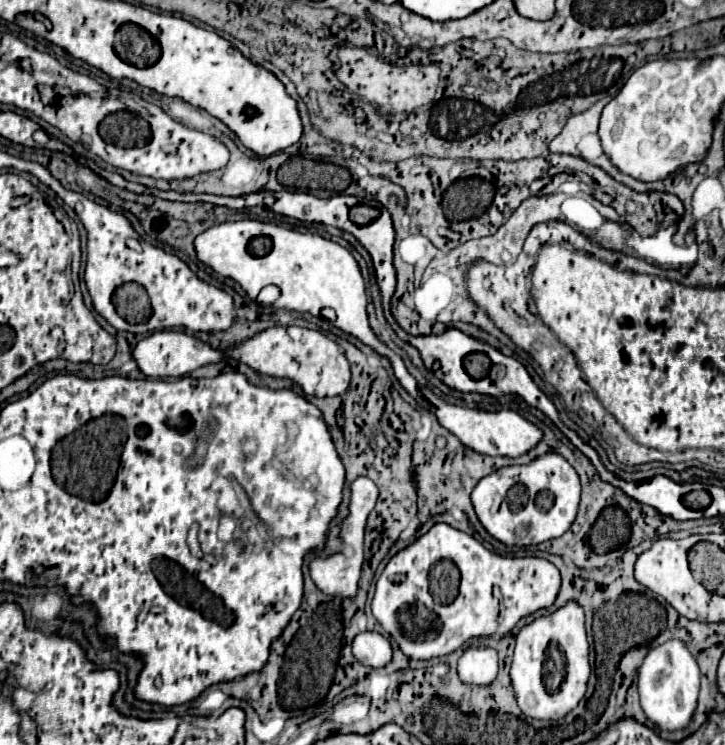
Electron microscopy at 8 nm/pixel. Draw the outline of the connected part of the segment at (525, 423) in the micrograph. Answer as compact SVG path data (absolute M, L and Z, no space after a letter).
M439 401L433 405L439 423L449 429L463 445L489 456L519 457L533 449L543 437L542 431L534 424L510 409L481 411L463 405Z

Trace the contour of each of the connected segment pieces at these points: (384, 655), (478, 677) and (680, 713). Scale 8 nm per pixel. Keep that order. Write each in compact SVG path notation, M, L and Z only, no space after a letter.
M377 631L357 633L353 639L353 655L359 663L371 667L383 667L391 661L391 645Z
M469 645L459 659L459 677L463 683L489 685L497 677L497 651Z
M669 639L649 647L639 667L639 695L645 715L659 729L683 729L691 721L699 695L699 665L681 639Z

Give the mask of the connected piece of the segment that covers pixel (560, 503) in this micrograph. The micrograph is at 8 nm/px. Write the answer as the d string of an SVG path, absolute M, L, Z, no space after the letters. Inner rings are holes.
M545 453L535 457L525 465L509 465L493 471L493 475L485 475L473 489L471 501L475 513L489 535L503 541L505 545L535 545L553 537L563 535L575 515L581 495L581 483L577 471L569 465L569 461L559 453ZM549 491L553 501L537 507L537 493Z

